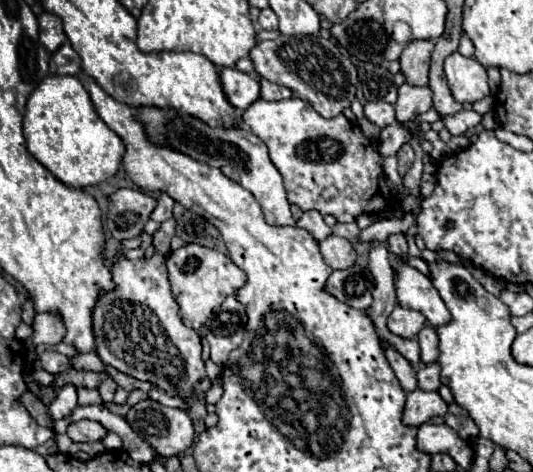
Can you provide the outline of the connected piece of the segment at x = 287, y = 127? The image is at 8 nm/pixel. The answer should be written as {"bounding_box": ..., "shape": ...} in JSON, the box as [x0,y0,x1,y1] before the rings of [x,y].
{"bounding_box":[241,98,391,222],"shape":[[[257,98],[241,112],[241,120],[267,144],[269,158],[283,176],[287,200],[303,212],[317,210],[333,214],[339,222],[353,222],[359,214],[387,208],[391,194],[383,174],[383,158],[361,128],[343,114],[325,120],[299,98],[277,102]]]}

